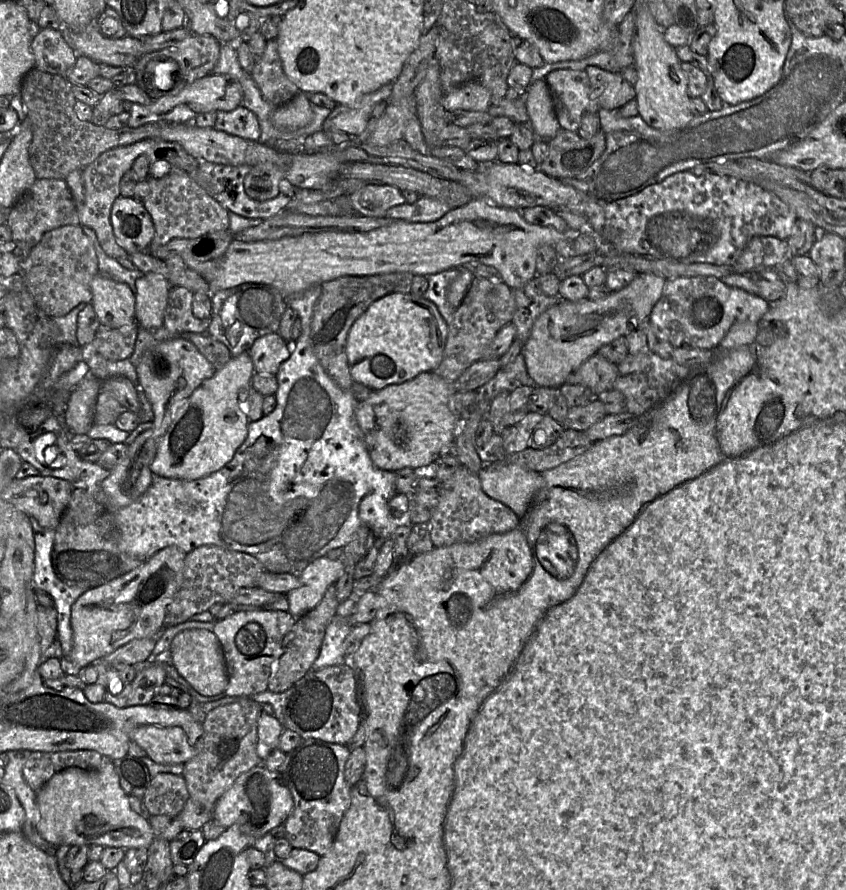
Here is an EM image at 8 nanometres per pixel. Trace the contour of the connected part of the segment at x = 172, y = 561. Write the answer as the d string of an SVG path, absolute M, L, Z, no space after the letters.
M175 545L168 546L127 574L83 593L72 605L73 647L69 654L61 657L64 673L77 674L81 678L83 668L94 664L132 640L150 637L162 629L166 608L173 600L183 581L186 556L187 553L179 547Z

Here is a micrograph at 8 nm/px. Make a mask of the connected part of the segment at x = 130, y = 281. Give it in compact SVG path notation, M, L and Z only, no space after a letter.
M82 226L82 228L93 242L98 258L99 272L116 281L126 283L132 289L133 293L136 294L136 280L143 276L144 273L137 268L132 270L125 268L117 258L107 255L97 241L94 230L88 226Z

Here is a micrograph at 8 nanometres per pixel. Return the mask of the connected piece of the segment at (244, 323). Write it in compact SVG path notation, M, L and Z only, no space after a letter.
M244 283L211 292L209 298L212 305L212 321L207 334L222 342L228 348L231 357L248 352L258 337L277 333L281 317L288 306L288 298L285 298L278 290L257 283Z

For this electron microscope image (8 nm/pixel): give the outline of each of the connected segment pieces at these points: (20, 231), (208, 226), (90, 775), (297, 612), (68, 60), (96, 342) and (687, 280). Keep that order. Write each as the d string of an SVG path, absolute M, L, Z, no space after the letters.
M36 178L32 186L7 212L5 224L11 229L13 240L26 242L33 248L46 232L61 226L79 225L80 219L65 179Z
M170 168L165 176L156 178L150 175L148 180L150 193L142 202L155 226L155 236L149 246L151 250L165 246L175 238L194 239L210 232L229 228L229 211L190 174Z
M113 762L98 770L69 767L57 772L36 792L36 802L39 809L38 832L53 845L100 845L123 848L127 851L130 848L148 849L155 838L149 819L131 810L128 795L120 785Z
M327 556L313 561L298 577L300 587L286 594L289 613L300 618L316 607L323 599L327 589L334 585L344 573L342 560L330 560Z
M53 28L36 29L31 49L38 69L65 77L78 56L62 31Z
M137 322L117 329L100 324L92 344L99 355L108 361L129 359L134 351L138 328Z
M714 276L681 277L667 280L649 321L658 340L670 343L675 349L713 350L735 322L758 321L769 308L770 303L760 296L730 287Z

